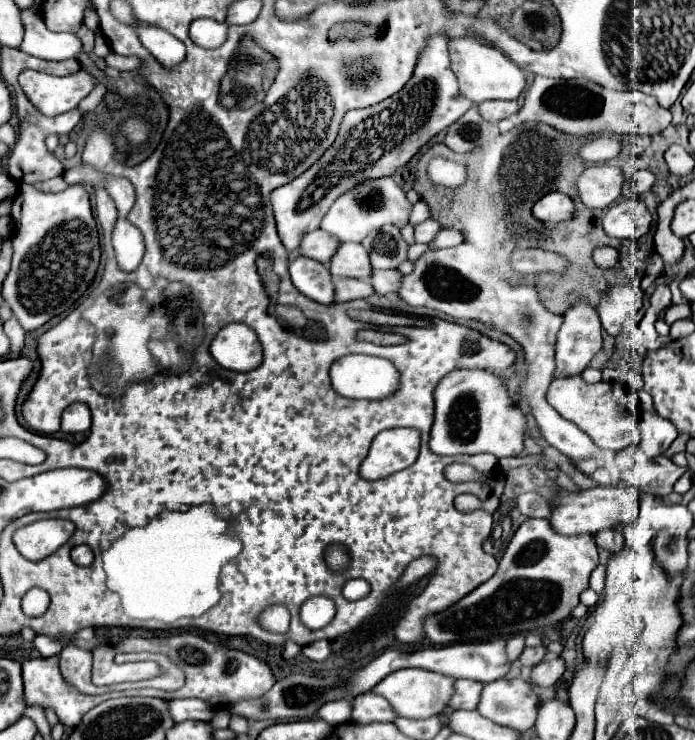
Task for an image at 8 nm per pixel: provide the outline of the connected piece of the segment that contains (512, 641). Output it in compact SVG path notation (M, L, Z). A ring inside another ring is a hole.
M518 633L518 635L508 637L508 641L506 641L506 653L508 653L508 659L510 661L514 661L514 659L520 657L520 653L524 649L524 637L526 637L524 633Z

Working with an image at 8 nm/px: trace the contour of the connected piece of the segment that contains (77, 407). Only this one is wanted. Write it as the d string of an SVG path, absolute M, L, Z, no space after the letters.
M74 403L66 407L62 415L62 431L80 433L80 431L88 431L90 425L92 425L92 413L86 403Z

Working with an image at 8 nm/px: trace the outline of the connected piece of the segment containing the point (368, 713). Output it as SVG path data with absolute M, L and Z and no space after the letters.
M372 691L358 695L352 699L352 721L356 723L372 723L372 721L388 721L392 723L396 719L396 711L388 701Z

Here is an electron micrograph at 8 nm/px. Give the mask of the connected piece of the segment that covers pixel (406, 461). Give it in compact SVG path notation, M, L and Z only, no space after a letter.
M396 427L378 433L372 441L370 453L360 467L360 475L368 481L388 477L412 465L420 449L420 431L410 427Z

